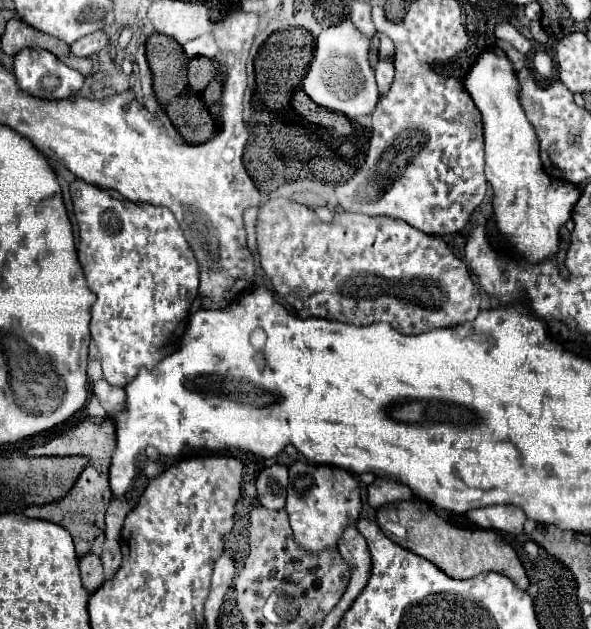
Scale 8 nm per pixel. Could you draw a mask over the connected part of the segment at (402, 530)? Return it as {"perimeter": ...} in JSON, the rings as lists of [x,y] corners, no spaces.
{"perimeter":[[[418,497],[378,509],[376,523],[400,547],[432,561],[438,569],[442,569],[452,579],[470,579],[484,571],[496,571],[496,573],[510,577],[520,589],[528,587],[528,577],[524,573],[524,567],[522,567],[516,551],[498,533],[470,531],[470,529],[454,527],[454,525],[446,523],[442,517],[438,517],[434,513],[434,509]]]}

